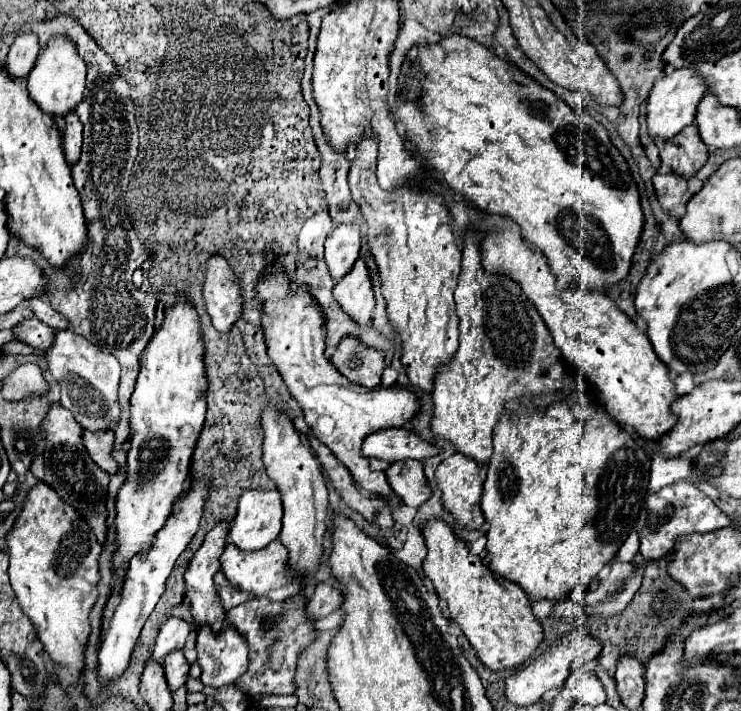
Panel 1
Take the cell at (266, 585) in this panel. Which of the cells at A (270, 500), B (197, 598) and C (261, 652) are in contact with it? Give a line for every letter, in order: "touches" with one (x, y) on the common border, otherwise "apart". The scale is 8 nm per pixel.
A: touches (251, 550)
B: touches (221, 555)
C: touches (276, 600)

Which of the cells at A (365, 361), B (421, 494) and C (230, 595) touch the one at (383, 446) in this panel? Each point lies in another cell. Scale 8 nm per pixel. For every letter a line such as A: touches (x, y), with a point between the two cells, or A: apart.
A: touches (348, 378)
B: touches (406, 458)
C: apart

